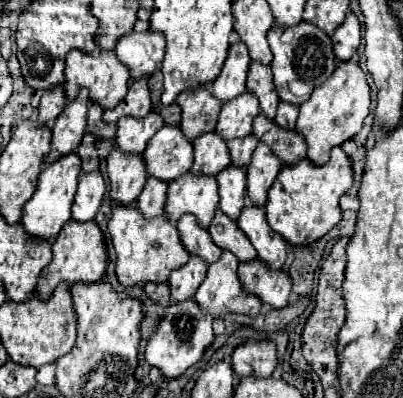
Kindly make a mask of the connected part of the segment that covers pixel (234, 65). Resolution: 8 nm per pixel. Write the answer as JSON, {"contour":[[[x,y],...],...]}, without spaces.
{"contour":[[[241,41],[233,43],[221,75],[211,85],[213,97],[217,97],[221,103],[225,103],[225,101],[235,99],[237,95],[241,95],[245,91],[249,63],[251,63],[251,59],[245,49],[245,43],[241,43]]]}

